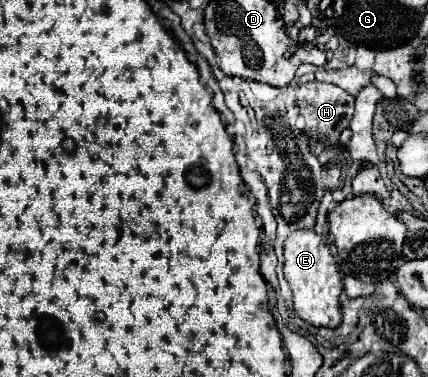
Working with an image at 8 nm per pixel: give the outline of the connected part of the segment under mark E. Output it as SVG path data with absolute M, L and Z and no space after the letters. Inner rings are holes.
M295 231L285 241L285 279L293 291L295 315L313 327L339 327L341 307L339 295L343 293L343 281L337 269L337 261L323 237L315 231Z

